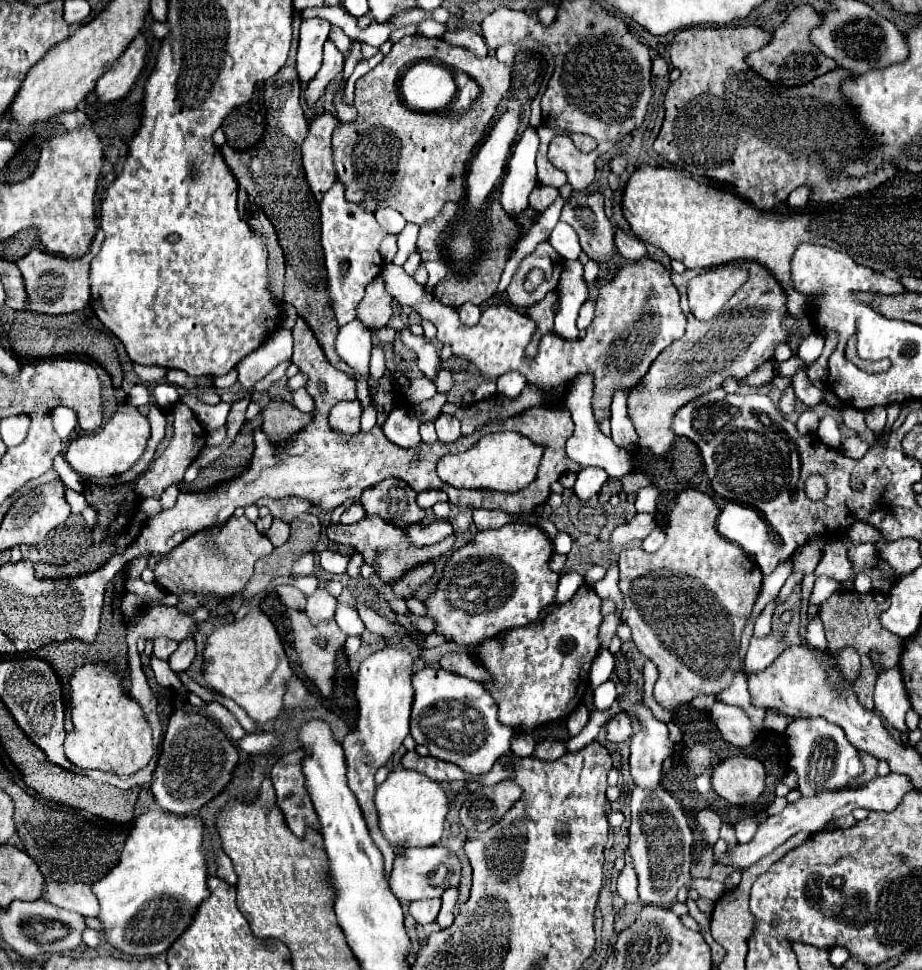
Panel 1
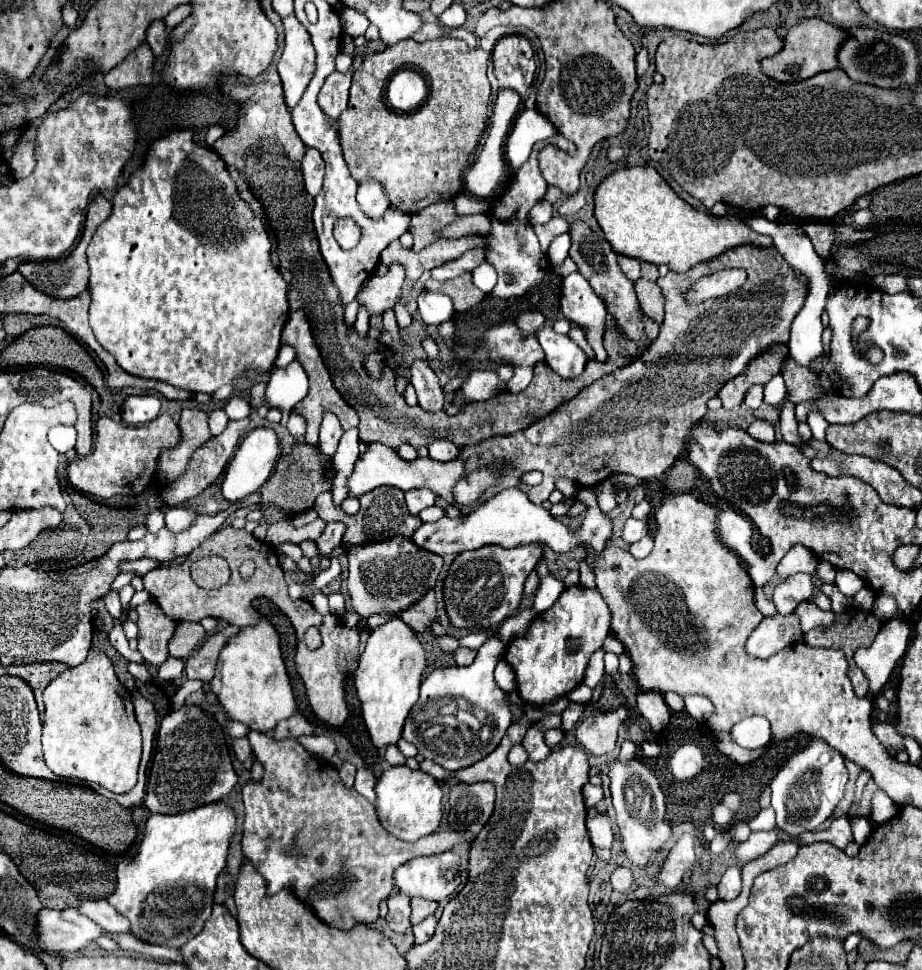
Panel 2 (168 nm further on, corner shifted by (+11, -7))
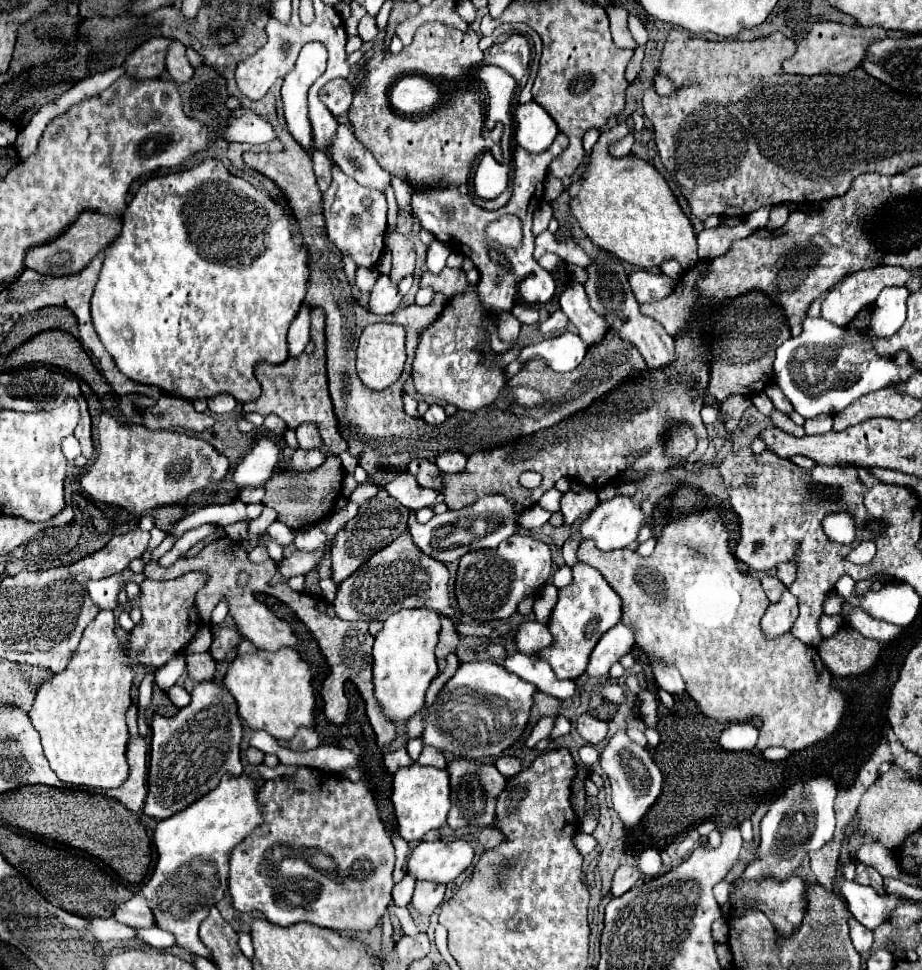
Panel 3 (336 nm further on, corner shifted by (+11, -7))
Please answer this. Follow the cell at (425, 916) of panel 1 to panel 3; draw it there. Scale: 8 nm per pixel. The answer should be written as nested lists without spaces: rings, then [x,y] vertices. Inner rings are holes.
[[[417,882],[411,906],[423,916],[431,916],[435,908],[443,902],[443,896],[445,896],[445,886],[433,882]]]

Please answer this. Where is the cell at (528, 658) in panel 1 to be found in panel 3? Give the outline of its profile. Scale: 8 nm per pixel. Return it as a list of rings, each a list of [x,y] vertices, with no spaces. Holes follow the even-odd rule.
[[[587,564],[573,566],[573,582],[559,590],[559,600],[551,612],[547,628],[553,636],[553,644],[535,652],[539,660],[549,662],[559,680],[575,680],[585,672],[593,646],[601,640],[605,630],[613,628],[621,620],[621,598],[611,590],[605,578]]]

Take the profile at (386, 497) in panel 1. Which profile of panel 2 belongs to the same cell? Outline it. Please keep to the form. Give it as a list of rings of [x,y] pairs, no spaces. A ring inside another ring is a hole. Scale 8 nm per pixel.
[[[379,486],[367,494],[363,494],[361,498],[361,508],[357,514],[353,516],[345,516],[345,522],[347,522],[347,530],[343,534],[343,540],[341,540],[341,548],[343,552],[349,552],[351,548],[355,546],[361,546],[361,544],[369,544],[369,542],[383,542],[383,540],[389,540],[393,536],[411,536],[423,522],[419,516],[413,516],[409,514],[407,506],[405,506],[405,498],[403,498],[403,492],[399,488],[393,488],[393,486]]]

